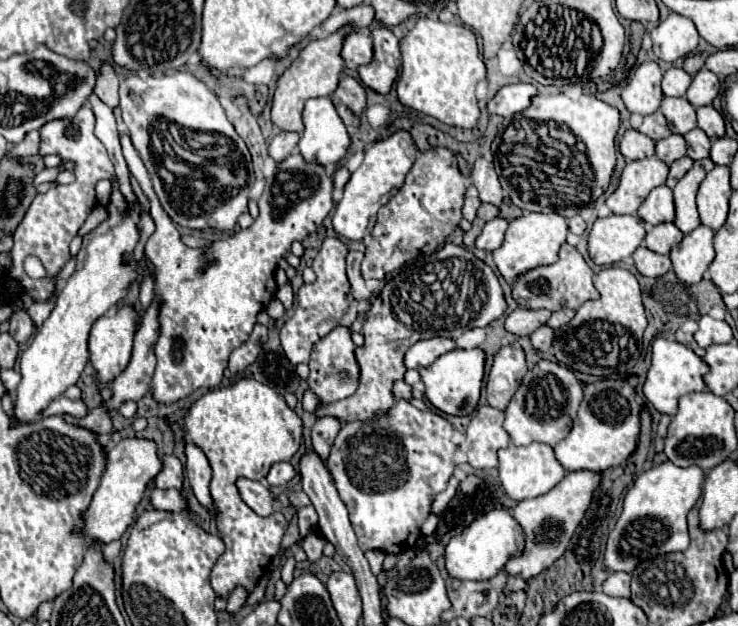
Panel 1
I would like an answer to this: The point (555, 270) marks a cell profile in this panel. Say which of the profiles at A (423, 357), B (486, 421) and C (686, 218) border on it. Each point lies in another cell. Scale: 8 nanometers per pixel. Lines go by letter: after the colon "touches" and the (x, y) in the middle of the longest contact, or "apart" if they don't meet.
A: apart
B: apart
C: apart

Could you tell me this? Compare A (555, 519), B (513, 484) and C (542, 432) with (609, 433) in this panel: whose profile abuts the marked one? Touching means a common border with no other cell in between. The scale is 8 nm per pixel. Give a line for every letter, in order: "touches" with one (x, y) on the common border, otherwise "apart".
A: touches (583, 469)
B: touches (558, 460)
C: touches (574, 418)

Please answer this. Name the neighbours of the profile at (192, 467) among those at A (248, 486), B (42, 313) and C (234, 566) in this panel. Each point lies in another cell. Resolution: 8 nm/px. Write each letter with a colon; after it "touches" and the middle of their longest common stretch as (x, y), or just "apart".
A: apart
B: apart
C: touches (210, 468)

